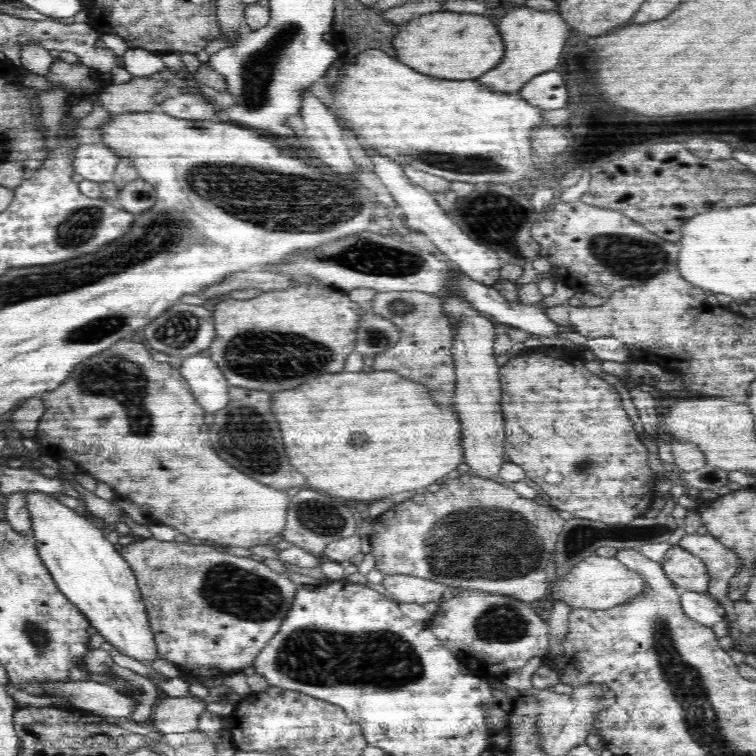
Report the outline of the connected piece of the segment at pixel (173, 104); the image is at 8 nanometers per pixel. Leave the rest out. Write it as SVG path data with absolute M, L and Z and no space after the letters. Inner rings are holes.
M174 92L174 96L159 104L158 110L188 120L212 120L218 111L204 99L201 92L193 94Z

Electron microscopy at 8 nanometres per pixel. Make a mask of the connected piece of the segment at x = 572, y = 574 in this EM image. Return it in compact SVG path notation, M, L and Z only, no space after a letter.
M590 555L582 560L578 566L565 574L565 578L550 578L550 597L569 604L573 610L576 608L588 608L592 610L604 610L632 600L645 591L645 579L641 574L629 570L617 559L603 558Z

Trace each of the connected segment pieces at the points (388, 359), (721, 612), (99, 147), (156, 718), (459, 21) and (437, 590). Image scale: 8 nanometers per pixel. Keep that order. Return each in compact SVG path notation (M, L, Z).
M376 292L370 301L371 309L382 318L387 318L400 329L401 335L398 342L392 348L385 350L382 355L374 358L374 371L392 371L402 378L409 378L418 384L422 384L430 392L430 396L438 402L438 406L446 408L453 406L456 377L453 363L453 320L443 313L443 299L424 292Z
M686 591L681 595L680 604L684 614L704 627L712 628L716 622L725 620L725 607L707 592Z
M85 143L76 148L73 158L74 173L92 182L112 181L119 156L103 143Z
M162 695L153 706L152 728L166 733L183 733L199 728L198 717L206 709L202 698L194 696L169 697Z
M433 12L410 20L392 38L392 47L398 62L434 78L456 81L474 81L474 78L480 78L482 74L494 70L505 53L498 30L488 18L456 12Z
M402 574L384 575L382 584L398 603L416 602L421 605L439 603L442 592L447 588L442 583Z

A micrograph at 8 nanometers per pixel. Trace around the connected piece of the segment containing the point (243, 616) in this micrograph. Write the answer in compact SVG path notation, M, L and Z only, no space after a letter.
M150 537L124 545L120 554L137 578L158 658L186 668L196 679L221 678L223 674L238 672L252 665L269 640L278 634L298 590L290 577L272 571L266 562L222 554L216 552L216 548L201 543L182 544Z

